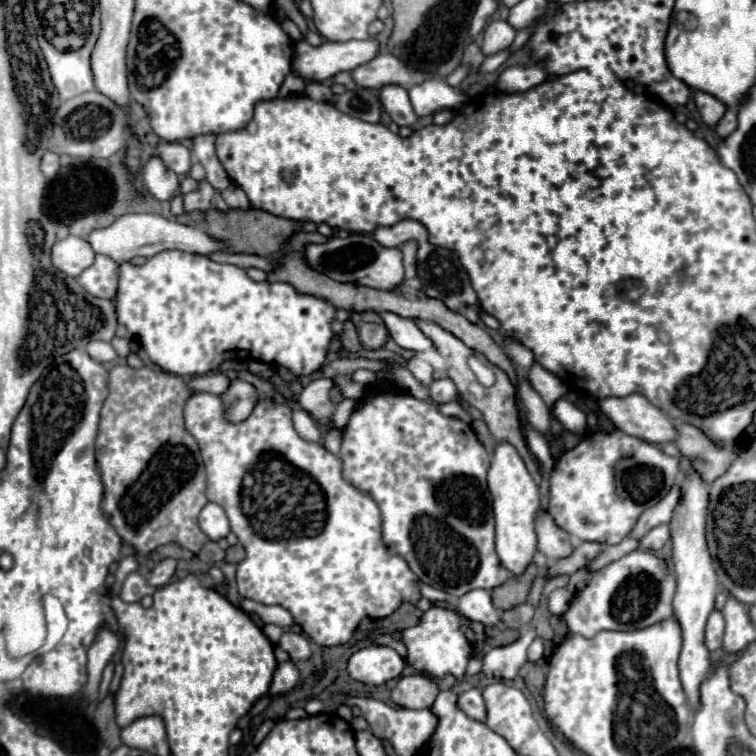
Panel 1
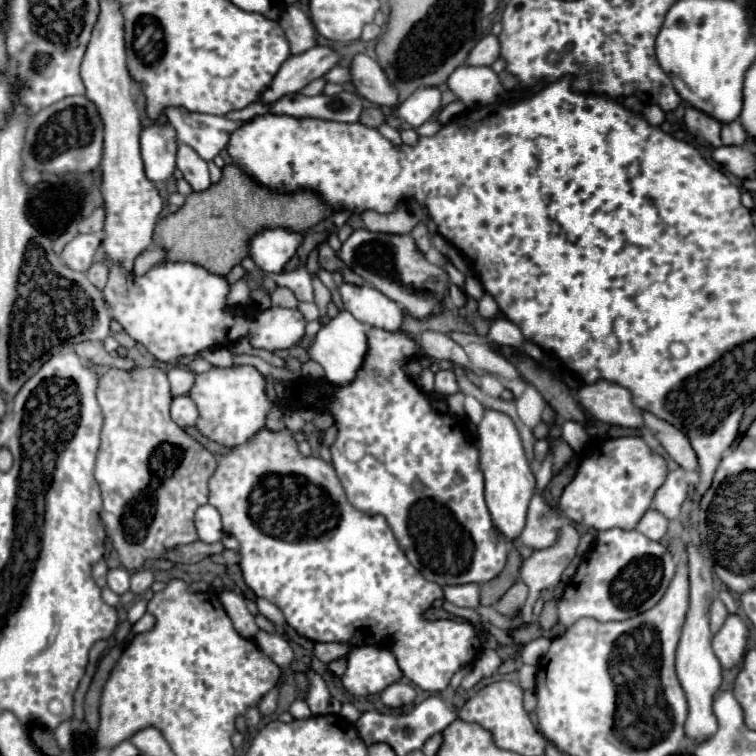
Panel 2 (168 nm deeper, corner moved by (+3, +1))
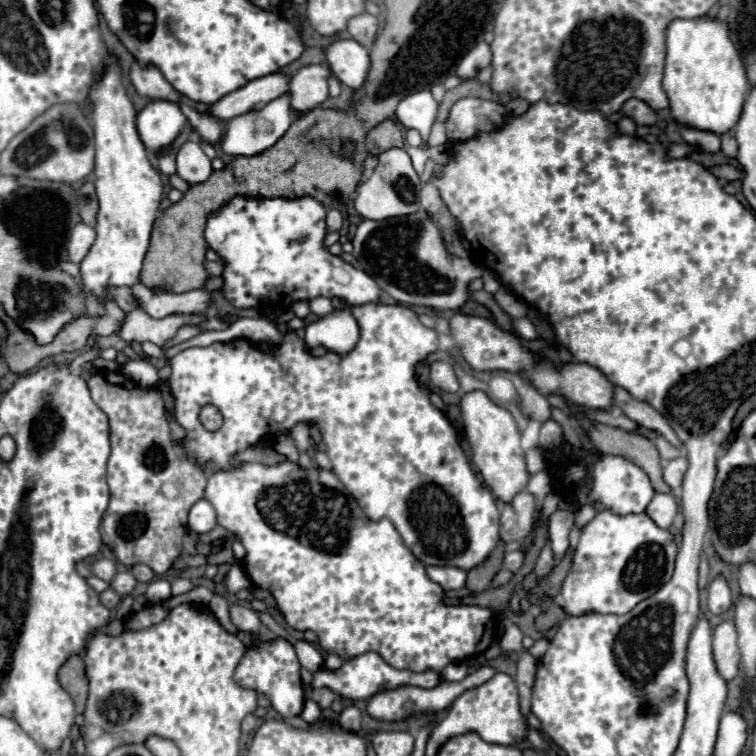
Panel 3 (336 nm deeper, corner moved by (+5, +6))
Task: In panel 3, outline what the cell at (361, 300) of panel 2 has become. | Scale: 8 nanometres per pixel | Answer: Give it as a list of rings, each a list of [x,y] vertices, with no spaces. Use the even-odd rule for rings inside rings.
[[[234,197],[226,203],[218,213],[208,217],[206,223],[206,241],[208,245],[224,259],[224,297],[234,307],[270,307],[276,311],[286,311],[298,299],[310,301],[318,295],[324,297],[338,297],[352,307],[380,303],[382,289],[368,277],[364,271],[354,269],[352,265],[344,263],[340,257],[328,253],[322,245],[326,237],[326,209],[312,197],[300,199],[244,199]]]

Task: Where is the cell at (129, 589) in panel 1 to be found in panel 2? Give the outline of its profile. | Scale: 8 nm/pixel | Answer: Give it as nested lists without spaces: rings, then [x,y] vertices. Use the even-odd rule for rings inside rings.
[[[112,568],[112,570],[108,570],[106,582],[112,592],[124,594],[130,588],[130,572],[126,568]]]

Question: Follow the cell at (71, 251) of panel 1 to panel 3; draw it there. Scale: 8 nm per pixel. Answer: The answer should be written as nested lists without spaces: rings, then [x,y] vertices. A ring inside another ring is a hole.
[[[78,223],[72,233],[70,233],[70,241],[68,241],[68,257],[72,263],[80,263],[86,253],[90,251],[92,243],[96,239],[96,231],[84,223]]]

